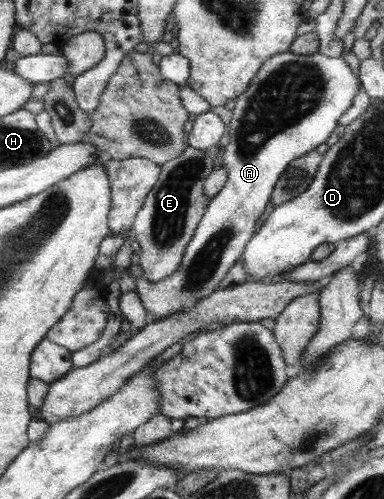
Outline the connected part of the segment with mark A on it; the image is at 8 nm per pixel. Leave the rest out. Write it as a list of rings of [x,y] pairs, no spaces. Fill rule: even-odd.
[[[286,51],[286,53],[278,53],[274,57],[270,57],[266,63],[262,64],[256,77],[253,77],[248,89],[242,92],[236,99],[234,109],[232,109],[232,119],[229,126],[230,142],[226,145],[222,152],[217,155],[218,163],[226,168],[228,177],[226,183],[222,186],[222,189],[209,200],[205,215],[202,216],[201,223],[198,224],[197,231],[194,232],[192,241],[189,242],[188,248],[185,250],[184,260],[181,262],[180,269],[170,277],[166,277],[165,280],[156,281],[155,283],[145,279],[143,276],[136,278],[136,291],[138,295],[142,297],[142,306],[145,311],[149,314],[151,321],[162,320],[163,318],[173,316],[176,313],[186,312],[195,309],[201,300],[205,300],[210,293],[219,289],[219,283],[226,277],[226,274],[230,271],[237,261],[241,259],[242,253],[244,252],[245,246],[248,241],[252,238],[252,234],[256,231],[258,219],[265,215],[271,208],[271,195],[278,179],[282,172],[288,167],[288,164],[294,159],[308,153],[308,151],[318,147],[321,143],[326,142],[328,137],[332,135],[334,129],[338,125],[338,119],[344,115],[344,112],[352,105],[354,96],[358,94],[360,87],[360,79],[350,69],[350,65],[346,63],[346,60],[342,56],[328,57],[322,55],[322,53],[312,54],[296,54],[292,51]]]

